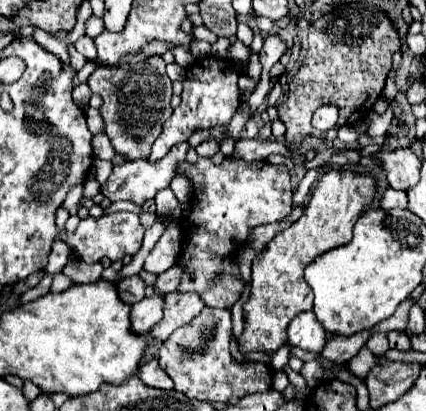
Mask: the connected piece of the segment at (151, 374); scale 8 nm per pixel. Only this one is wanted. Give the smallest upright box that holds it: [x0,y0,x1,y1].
[139,359,173,389]

